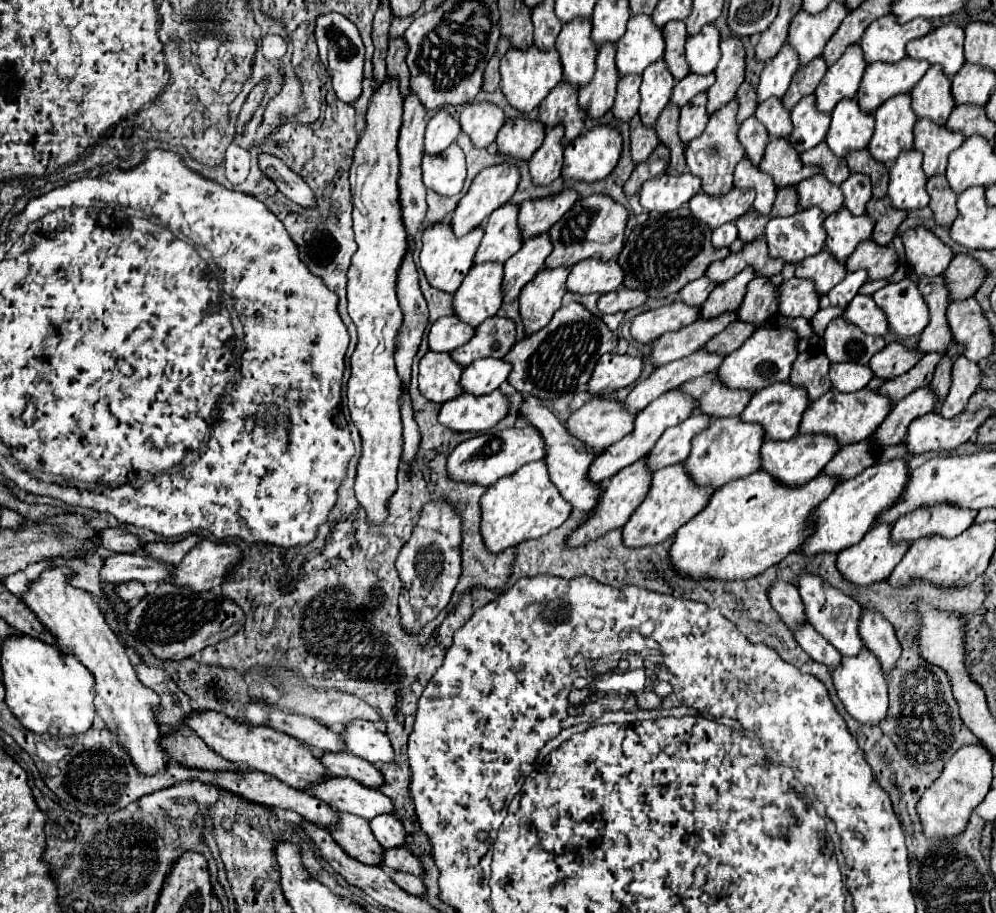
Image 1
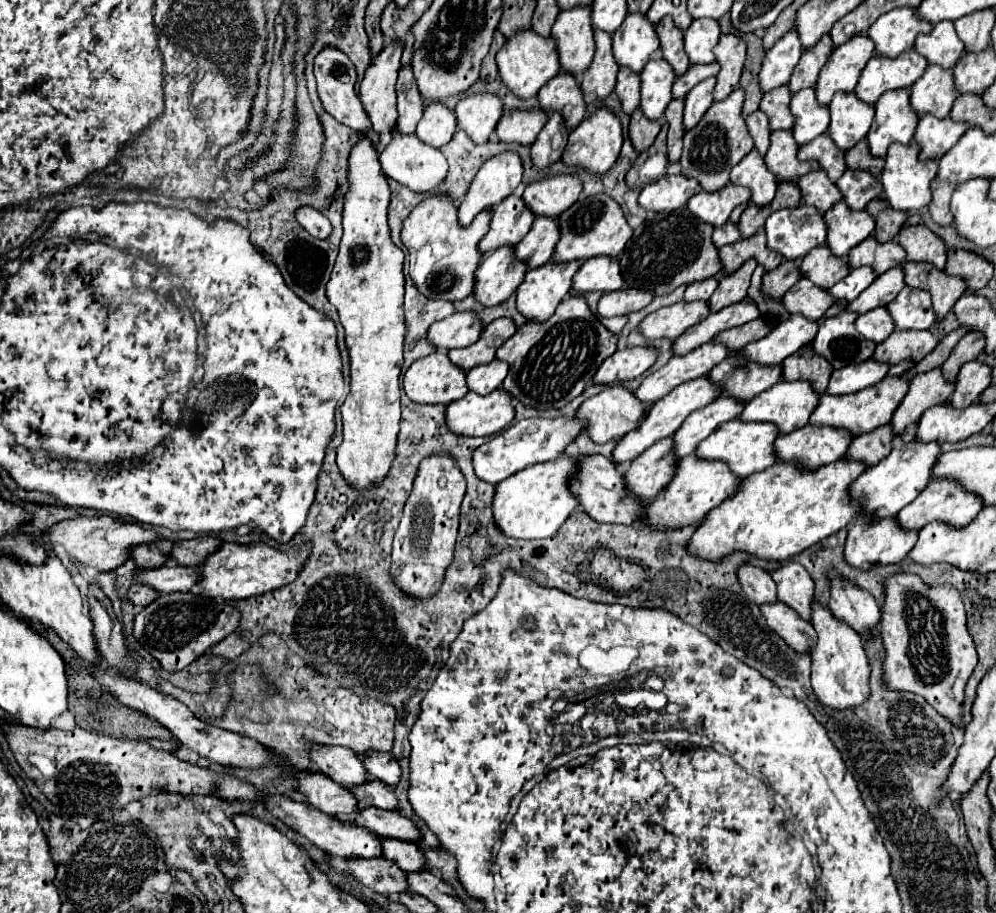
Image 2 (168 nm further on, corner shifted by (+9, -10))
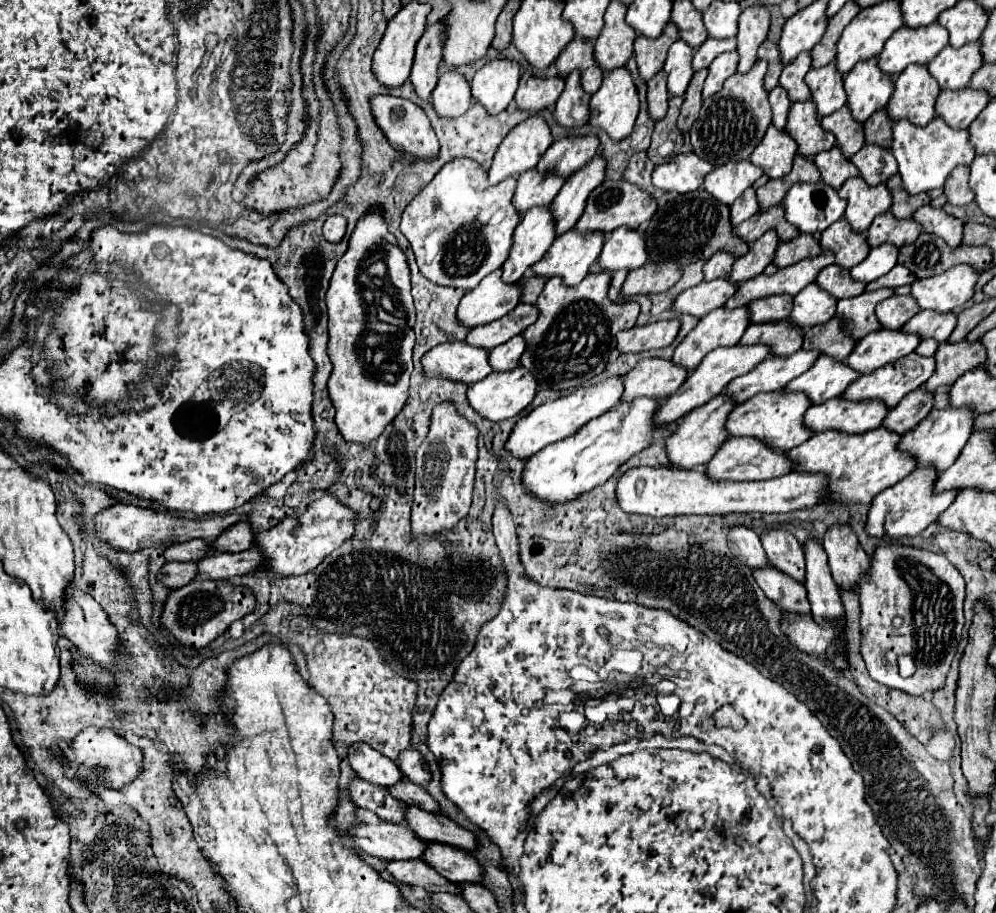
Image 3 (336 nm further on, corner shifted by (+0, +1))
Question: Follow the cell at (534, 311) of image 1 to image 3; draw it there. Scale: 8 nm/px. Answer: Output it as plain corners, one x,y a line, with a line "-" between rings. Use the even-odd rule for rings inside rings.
567,232
555,238
543,260
531,266
531,272
545,280
559,276
565,286
575,286
587,276
589,266
597,260
601,244
603,236
577,236
577,232

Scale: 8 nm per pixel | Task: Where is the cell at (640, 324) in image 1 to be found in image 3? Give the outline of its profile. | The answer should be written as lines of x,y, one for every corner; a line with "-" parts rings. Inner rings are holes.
725,278
713,280
713,282
701,282
685,292
681,292
675,298
675,302
671,304
671,310
679,312
679,314
703,318
711,310
721,308
729,300
729,296
733,296
735,290
737,290
737,286
729,284

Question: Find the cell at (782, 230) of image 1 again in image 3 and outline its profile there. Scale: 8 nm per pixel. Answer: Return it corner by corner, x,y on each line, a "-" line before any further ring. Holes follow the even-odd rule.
795,184
781,202
785,220
793,224
801,234
821,234
833,222
843,218
845,200
837,196
837,190
827,184

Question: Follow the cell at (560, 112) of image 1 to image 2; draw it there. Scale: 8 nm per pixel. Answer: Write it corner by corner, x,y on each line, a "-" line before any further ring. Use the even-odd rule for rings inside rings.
562,71
538,91
538,101
548,113
560,111
570,129
574,129
586,115
586,101
578,81

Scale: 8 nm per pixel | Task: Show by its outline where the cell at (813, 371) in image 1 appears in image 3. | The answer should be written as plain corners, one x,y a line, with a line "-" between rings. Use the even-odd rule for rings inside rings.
831,318
829,322
825,322
817,328
805,330
803,348
805,350
817,350
825,356
831,356
837,362
843,362
851,354
855,342
841,332
839,324
841,322
837,318

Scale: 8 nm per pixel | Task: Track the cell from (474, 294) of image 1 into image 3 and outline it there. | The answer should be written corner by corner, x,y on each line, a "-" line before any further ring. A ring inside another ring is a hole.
549,206
533,208
527,212
513,234
513,244
507,260
503,262
503,282
515,284
521,280
531,264
539,262
555,240
555,224
549,214

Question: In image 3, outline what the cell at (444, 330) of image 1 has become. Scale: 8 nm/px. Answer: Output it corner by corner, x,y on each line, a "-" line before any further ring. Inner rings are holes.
501,268
481,280
481,284
465,292
457,308
457,320
461,326
475,328
499,320
511,312
519,302
519,286
501,282

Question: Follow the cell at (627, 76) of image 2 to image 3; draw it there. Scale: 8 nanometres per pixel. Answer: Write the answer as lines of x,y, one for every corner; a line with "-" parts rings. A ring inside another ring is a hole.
669,22
669,28
665,28
661,38
645,40
643,36
639,36
635,40
635,60
637,60
639,76
643,82
651,80
661,70
661,64
665,62
667,50
675,40
679,40
679,36
677,36
675,24
671,24
671,22

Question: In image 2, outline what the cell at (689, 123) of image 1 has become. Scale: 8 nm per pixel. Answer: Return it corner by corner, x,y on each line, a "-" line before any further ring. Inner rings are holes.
716,77
704,79
704,83
698,83
692,87
692,91
686,95
686,107
684,107
684,127
692,129
702,119
706,109
712,105
712,89
716,85

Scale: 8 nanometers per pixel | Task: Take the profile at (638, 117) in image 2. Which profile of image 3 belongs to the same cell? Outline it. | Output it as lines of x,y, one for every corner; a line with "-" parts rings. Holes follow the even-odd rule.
657,72
657,76
653,76
647,82
647,108
653,122
663,120
663,116
667,114
667,102
669,102
669,94
665,88
665,76

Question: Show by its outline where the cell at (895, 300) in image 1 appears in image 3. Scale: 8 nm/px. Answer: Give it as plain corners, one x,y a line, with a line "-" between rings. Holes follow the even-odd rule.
953,266
951,270
915,280
911,284
911,296
917,300
919,308
929,308
939,314
947,314
957,306
963,306
971,296
979,274
969,266

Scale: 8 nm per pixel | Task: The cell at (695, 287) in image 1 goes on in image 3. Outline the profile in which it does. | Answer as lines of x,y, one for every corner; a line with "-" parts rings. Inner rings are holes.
717,252
717,256
711,256
705,266
703,266
703,274
705,274
705,280
711,282
715,278
727,278
729,272
731,272
731,266
733,266
735,258
729,256
729,254
723,254
723,252

